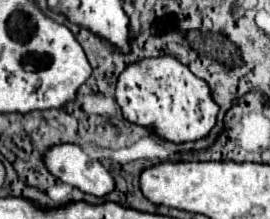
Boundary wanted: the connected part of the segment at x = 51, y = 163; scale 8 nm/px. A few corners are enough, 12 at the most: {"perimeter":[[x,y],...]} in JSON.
{"perimeter":[[54,144],[42,160],[52,176],[100,198],[114,180],[76,144]]}

